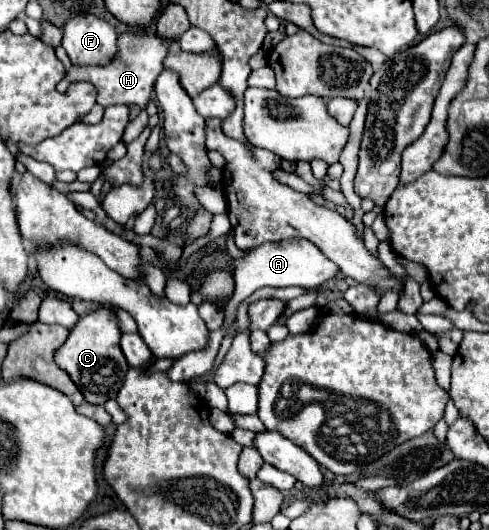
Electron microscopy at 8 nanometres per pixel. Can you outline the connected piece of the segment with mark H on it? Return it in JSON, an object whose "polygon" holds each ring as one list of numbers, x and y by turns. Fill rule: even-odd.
{"polygon":[[150,30,146,32,130,32,118,36,118,56,112,60,108,66,98,66,98,68,74,68,66,74,66,82,76,82,76,78,82,78,90,84,96,86,98,96,96,102,102,108,114,106,114,104,138,104,141,111,136,120,130,121,127,125,122,141,127,145,135,140,148,124,149,116,146,111,148,98,150,98,150,88,154,86,154,78,162,72,162,60,166,56,166,46,162,40]]}

